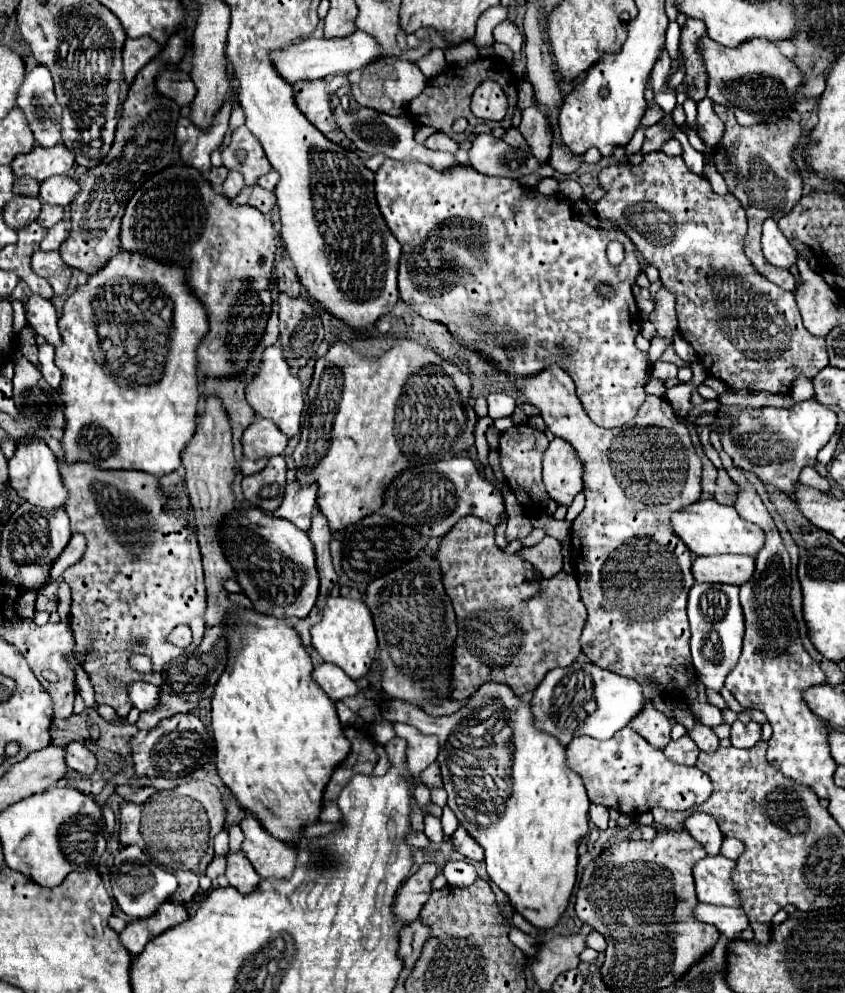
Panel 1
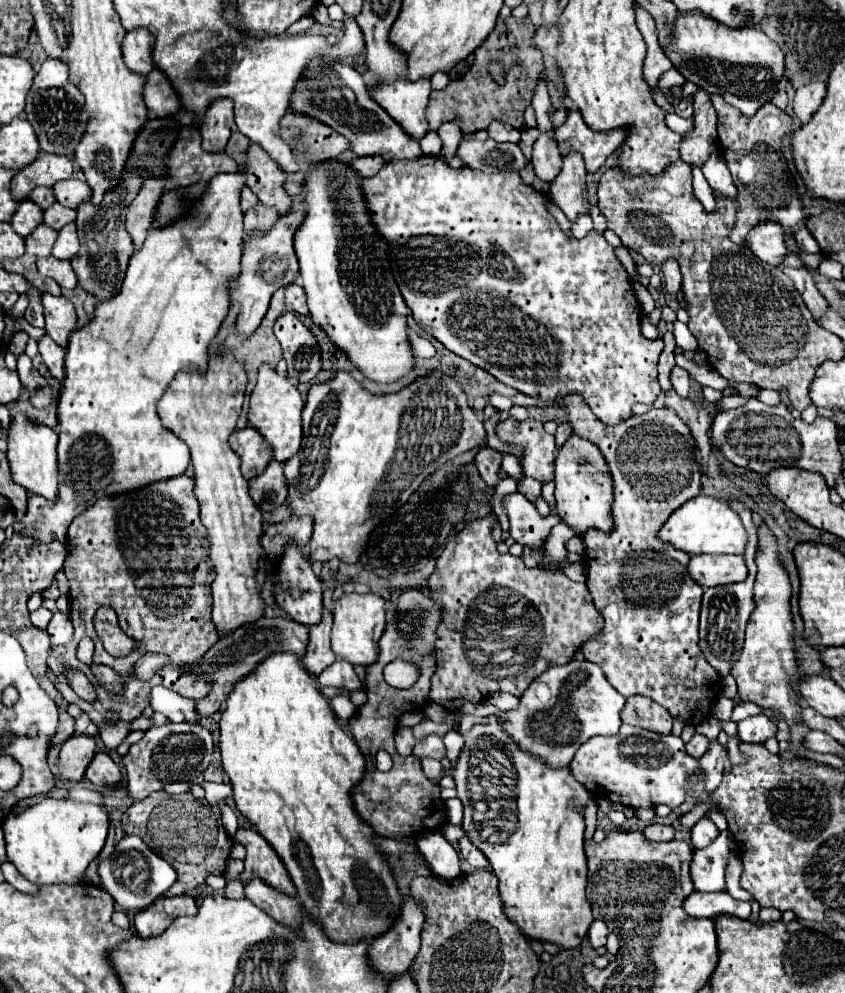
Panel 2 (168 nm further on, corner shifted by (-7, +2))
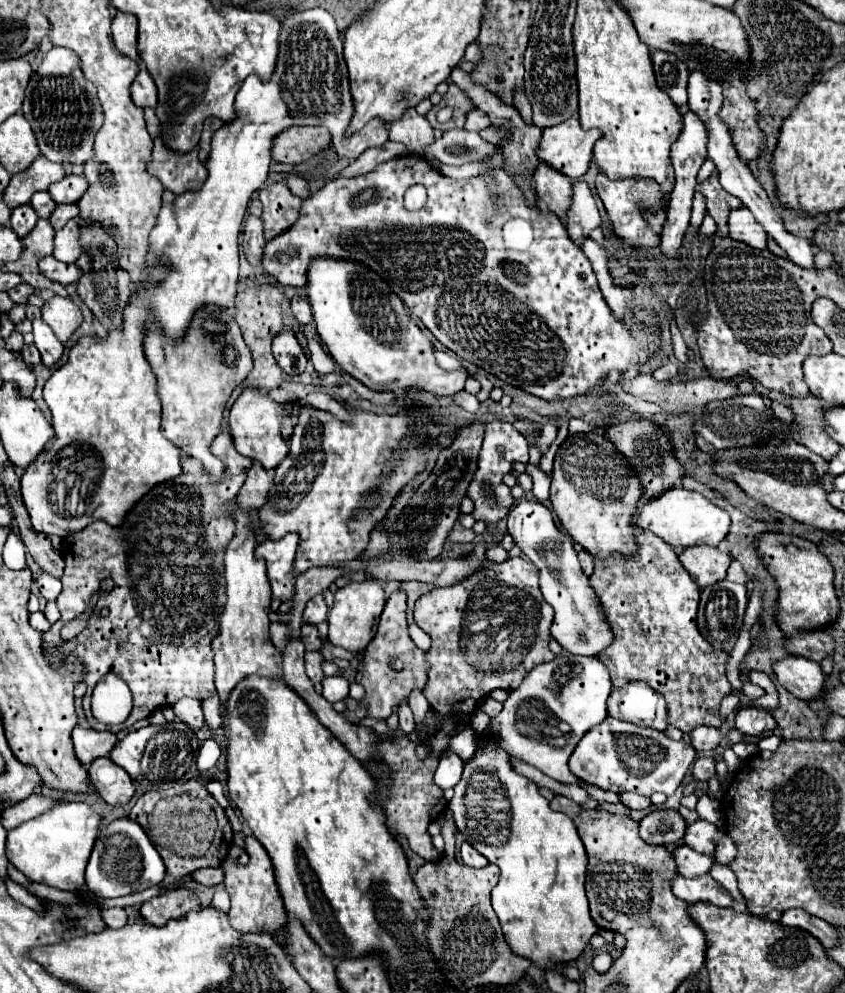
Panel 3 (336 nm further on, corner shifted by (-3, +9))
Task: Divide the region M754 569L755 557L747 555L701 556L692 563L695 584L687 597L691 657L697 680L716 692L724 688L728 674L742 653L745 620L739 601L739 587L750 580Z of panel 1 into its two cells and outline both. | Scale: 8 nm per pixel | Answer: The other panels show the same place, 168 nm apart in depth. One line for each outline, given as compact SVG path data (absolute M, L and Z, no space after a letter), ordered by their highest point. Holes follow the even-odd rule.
M747 555L701 556L693 560L695 582L741 586L750 580L755 569L755 557Z
M695 582L687 597L687 617L697 680L708 689L720 692L742 653L745 620L739 601L739 586Z

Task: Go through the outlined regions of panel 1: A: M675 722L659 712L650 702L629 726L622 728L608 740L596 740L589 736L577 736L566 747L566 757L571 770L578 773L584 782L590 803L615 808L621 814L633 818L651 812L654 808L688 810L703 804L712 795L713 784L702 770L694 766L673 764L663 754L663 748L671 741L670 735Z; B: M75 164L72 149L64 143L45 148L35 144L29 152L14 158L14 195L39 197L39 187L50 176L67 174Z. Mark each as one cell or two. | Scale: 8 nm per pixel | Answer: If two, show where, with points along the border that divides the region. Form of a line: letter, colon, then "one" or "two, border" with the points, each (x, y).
A: two, border (628, 726), (654, 747), (662, 749)
B: two, border (15, 177), (26, 174), (41, 182)

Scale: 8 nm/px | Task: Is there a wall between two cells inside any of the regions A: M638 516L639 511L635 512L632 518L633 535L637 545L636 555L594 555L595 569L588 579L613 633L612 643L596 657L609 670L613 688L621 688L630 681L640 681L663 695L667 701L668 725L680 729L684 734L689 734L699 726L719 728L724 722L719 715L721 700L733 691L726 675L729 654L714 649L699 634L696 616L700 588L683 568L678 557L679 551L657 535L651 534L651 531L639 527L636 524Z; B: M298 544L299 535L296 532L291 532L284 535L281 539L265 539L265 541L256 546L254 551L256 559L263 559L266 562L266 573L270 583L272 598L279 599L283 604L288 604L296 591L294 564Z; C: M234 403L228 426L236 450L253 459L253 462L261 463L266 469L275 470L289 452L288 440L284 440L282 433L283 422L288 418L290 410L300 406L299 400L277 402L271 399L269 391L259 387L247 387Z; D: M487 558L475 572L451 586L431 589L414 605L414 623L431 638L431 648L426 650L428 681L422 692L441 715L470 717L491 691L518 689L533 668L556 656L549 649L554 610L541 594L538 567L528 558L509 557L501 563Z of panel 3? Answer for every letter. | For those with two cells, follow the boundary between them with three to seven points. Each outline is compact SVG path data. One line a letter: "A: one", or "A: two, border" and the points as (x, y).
A: one
B: one
C: one
D: one

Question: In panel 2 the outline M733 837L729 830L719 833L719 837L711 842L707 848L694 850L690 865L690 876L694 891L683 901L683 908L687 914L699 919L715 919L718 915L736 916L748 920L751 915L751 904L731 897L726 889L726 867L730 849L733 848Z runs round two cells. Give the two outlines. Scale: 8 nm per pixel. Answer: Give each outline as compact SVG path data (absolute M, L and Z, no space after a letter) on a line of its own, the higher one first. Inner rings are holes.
M729 830L719 833L719 837L707 848L694 850L690 865L690 876L694 891L720 892L726 890L726 867L733 837Z
M727 889L720 892L693 891L683 901L683 908L692 917L712 920L718 915L748 920L752 911L750 902L731 897Z

